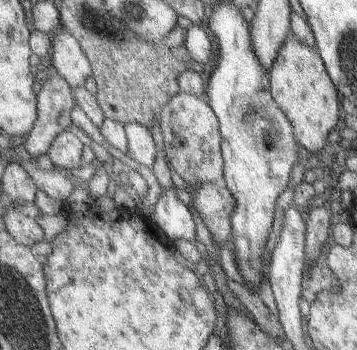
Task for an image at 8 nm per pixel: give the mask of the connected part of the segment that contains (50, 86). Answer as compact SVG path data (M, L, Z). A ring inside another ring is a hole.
M53 65L47 68L48 78L38 95L38 118L34 128L23 141L31 158L49 153L55 138L71 125L76 97L67 78Z

